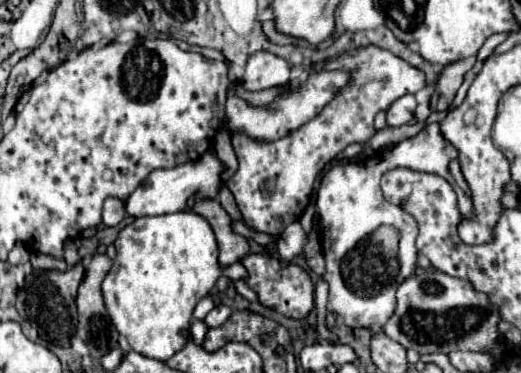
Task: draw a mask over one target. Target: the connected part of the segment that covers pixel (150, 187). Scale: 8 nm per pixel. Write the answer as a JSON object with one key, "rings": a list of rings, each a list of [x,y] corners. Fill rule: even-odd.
{"rings":[[[211,152],[203,154],[195,162],[187,162],[187,164],[165,168],[165,170],[153,170],[147,176],[147,180],[127,198],[125,212],[133,218],[159,216],[159,214],[171,214],[171,212],[183,210],[187,198],[195,192],[207,192],[211,198],[215,198],[219,192],[219,184],[221,184],[221,172],[223,172],[223,164]]]}

